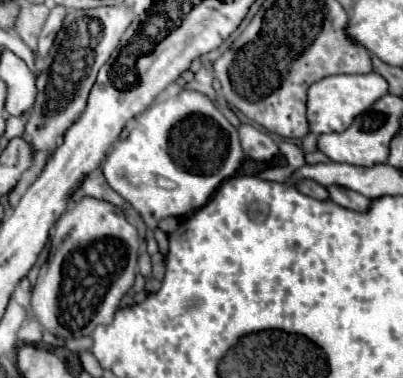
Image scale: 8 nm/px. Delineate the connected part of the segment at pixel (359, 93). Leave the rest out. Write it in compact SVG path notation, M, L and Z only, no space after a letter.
M337 74L327 76L307 90L307 120L313 134L325 134L325 132L343 132L349 128L349 124L365 112L379 96L387 94L387 82L375 74Z

